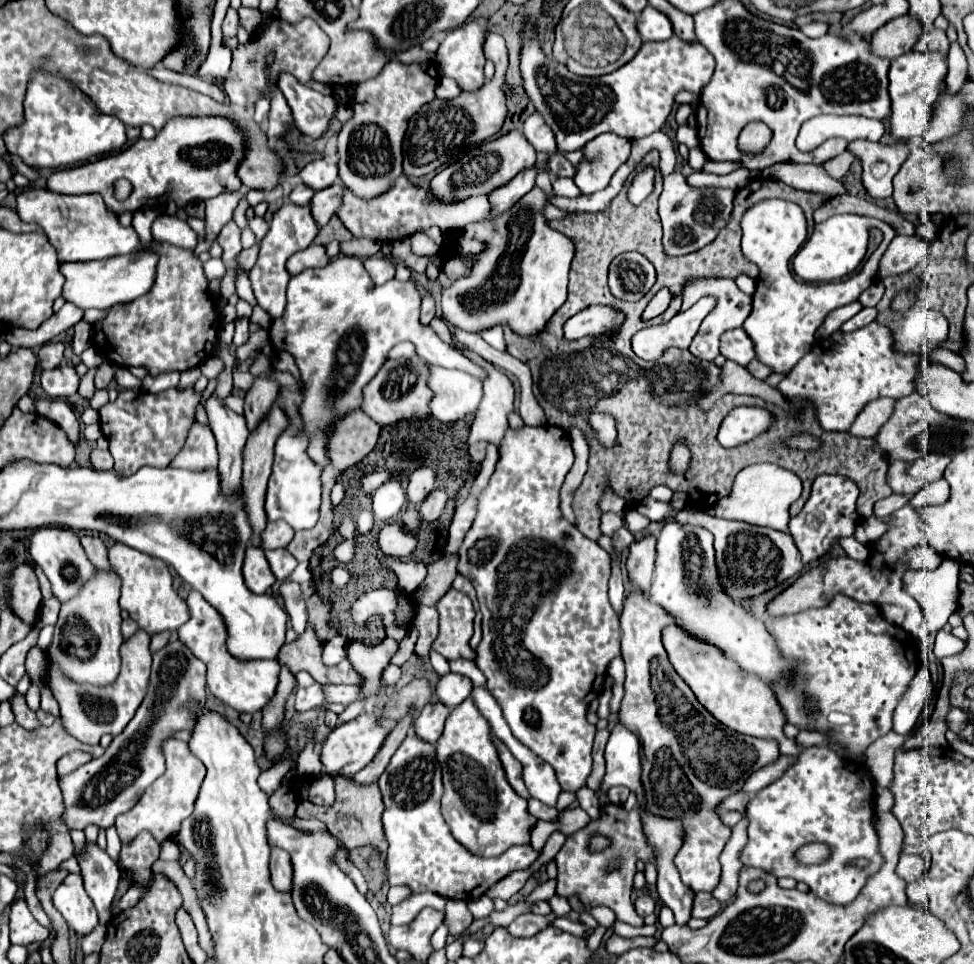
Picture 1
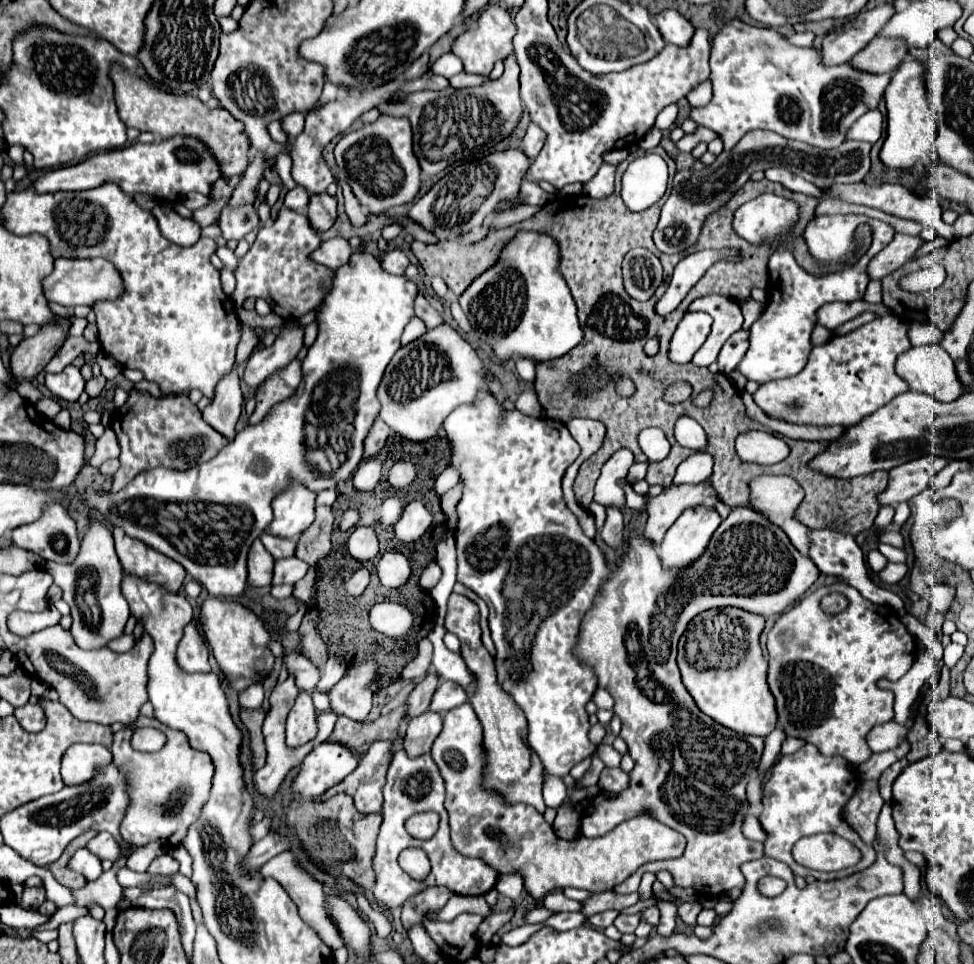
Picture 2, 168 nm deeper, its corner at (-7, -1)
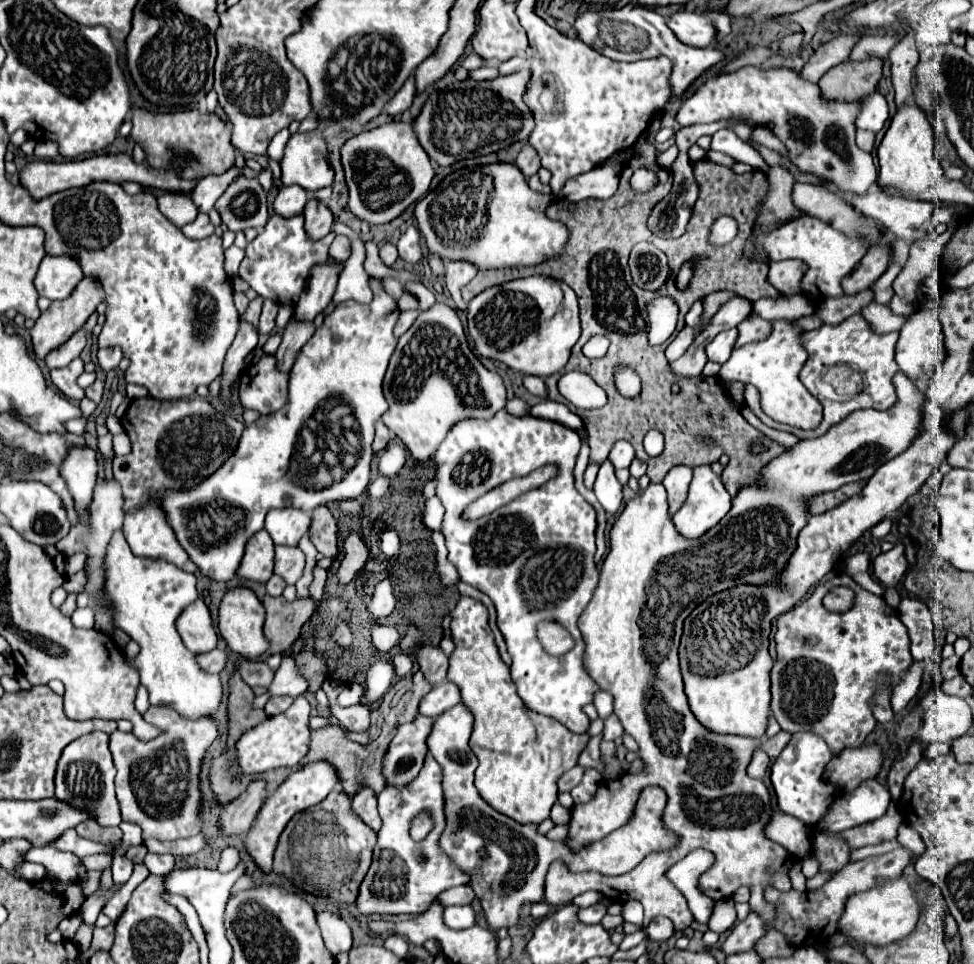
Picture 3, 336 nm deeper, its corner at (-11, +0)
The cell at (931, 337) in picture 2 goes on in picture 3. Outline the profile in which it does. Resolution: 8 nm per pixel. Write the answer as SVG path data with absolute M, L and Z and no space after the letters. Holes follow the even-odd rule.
M871 302L871 304L863 306L861 316L869 322L873 332L877 332L877 334L899 330L901 322L905 322L905 318L907 318L907 316L891 314L889 306L883 306L883 304L877 304L877 302Z

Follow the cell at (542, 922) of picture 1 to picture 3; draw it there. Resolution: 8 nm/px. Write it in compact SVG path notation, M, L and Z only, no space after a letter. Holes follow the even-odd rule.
M597 902L597 904L589 906L589 908L579 910L579 920L585 922L585 924L599 924L605 914L607 914L607 904Z

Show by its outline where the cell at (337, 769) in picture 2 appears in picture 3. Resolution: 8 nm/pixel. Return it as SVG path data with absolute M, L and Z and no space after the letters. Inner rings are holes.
M313 762L313 764L307 764L307 766L299 768L299 770L295 770L273 794L269 794L269 800L263 802L261 810L257 812L255 824L251 826L251 830L247 832L247 836L243 840L247 854L253 858L253 862L259 866L259 870L263 874L269 874L271 868L273 868L273 852L275 852L277 840L279 840L281 832L285 830L287 822L297 812L321 802L337 784L339 784L339 778L337 778L337 772L335 772L335 768L331 764ZM267 802L269 802L269 806L267 806Z

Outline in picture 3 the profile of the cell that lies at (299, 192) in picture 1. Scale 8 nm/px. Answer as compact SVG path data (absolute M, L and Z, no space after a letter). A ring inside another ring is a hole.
M283 186L275 196L273 210L283 218L297 216L297 214L303 214L307 200L309 200L309 194L301 190L301 186Z

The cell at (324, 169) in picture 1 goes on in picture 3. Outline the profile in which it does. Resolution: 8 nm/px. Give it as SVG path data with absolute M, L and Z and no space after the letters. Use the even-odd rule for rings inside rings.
M293 134L281 160L283 186L297 184L307 192L333 184L333 168L327 162L327 146L321 134Z

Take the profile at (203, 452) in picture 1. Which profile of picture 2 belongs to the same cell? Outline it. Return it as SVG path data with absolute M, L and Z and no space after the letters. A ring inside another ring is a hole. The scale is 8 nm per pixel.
M233 369L227 377L223 377L215 389L215 397L203 411L203 419L225 435L229 441L235 437L235 423L243 411L243 395L239 389L239 375Z

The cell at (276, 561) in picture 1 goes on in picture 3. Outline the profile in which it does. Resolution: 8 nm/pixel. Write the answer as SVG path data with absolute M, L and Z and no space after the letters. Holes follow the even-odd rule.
M271 576L265 586L267 586L267 594L269 596L281 596L283 594L283 588L285 588L285 582L279 576Z

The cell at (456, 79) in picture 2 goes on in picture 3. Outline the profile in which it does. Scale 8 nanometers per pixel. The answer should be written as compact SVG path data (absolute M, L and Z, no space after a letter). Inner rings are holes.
M485 64L485 66L481 66L481 68L471 72L473 80L493 80L497 76L499 76L499 70L495 66L489 66L489 64Z

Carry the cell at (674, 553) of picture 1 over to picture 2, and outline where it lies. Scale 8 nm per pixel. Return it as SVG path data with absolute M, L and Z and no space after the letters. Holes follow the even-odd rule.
M689 507L669 527L663 543L659 545L661 565L665 569L691 567L709 545L711 535L719 527L721 517L713 507Z

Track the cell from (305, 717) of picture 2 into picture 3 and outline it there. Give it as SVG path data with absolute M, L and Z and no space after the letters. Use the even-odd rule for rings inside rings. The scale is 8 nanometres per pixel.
M297 696L295 702L281 714L267 718L259 726L245 730L235 744L235 758L241 774L261 774L273 768L295 768L309 750L309 712L311 706L305 696Z

